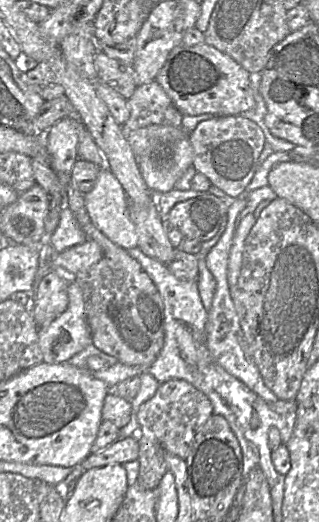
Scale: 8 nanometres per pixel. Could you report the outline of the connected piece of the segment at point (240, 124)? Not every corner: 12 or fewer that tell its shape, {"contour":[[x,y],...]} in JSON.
{"contour":[[241,115],[188,135],[193,167],[230,198],[244,194],[266,144]]}

